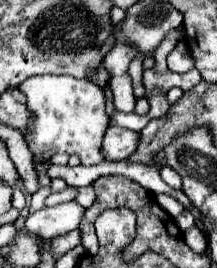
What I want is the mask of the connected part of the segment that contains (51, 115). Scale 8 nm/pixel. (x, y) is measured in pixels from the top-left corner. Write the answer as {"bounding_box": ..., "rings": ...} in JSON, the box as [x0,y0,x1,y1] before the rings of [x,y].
{"bounding_box":[19,76,109,164],"rings":[[[31,76],[19,90],[27,96],[27,106],[33,112],[31,132],[27,136],[29,150],[37,154],[79,154],[81,164],[103,162],[101,142],[109,126],[109,116],[105,114],[103,90],[89,80],[79,80],[73,76]]]}

